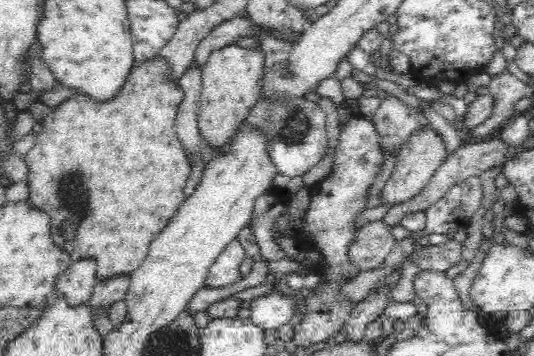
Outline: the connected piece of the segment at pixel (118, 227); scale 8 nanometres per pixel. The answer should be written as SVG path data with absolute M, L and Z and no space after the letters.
M157 56L146 59L140 65L133 65L124 85L122 85L122 89L110 101L95 101L89 95L77 93L60 103L58 107L54 107L50 114L44 117L41 123L42 129L37 135L37 142L34 147L23 157L28 168L27 183L30 195L27 201L29 205L50 216L52 239L60 249L66 250L71 255L72 262L92 257L95 259L97 262L95 277L100 282L104 279L110 279L114 275L131 275L134 269L146 259L149 245L153 242L153 239L166 227L166 223L174 217L178 207L187 198L184 195L184 187L186 187L186 181L190 177L193 163L189 160L186 151L182 149L182 143L178 141L178 135L176 135L176 129L174 129L174 121L178 117L178 108L183 99L184 92L179 86L177 77L171 77L171 69L167 59Z

